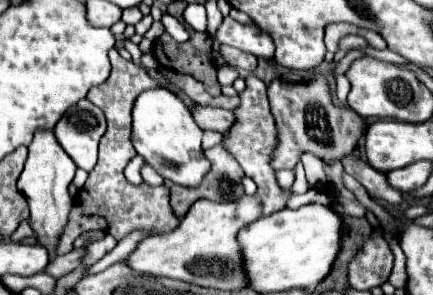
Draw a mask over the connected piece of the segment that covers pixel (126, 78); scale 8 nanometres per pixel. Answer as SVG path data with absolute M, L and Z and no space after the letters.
M117 49L109 51L109 59L111 59L111 67L113 67L111 77L103 85L97 85L87 93L87 99L105 113L107 133L101 137L101 143L99 143L99 161L97 161L95 169L89 173L87 183L79 191L79 197L73 203L71 213L69 213L69 223L65 225L65 229L57 241L57 247L55 247L57 255L69 253L73 249L73 241L81 233L91 231L85 227L105 231L105 233L113 235L115 241L121 241L123 237L127 237L133 231L147 231L149 235L157 235L157 233L169 233L169 231L177 229L181 223L181 219L171 209L169 189L165 185L163 187L131 185L123 175L125 165L137 155L135 147L131 143L131 109L133 109L139 93L159 87L159 83L143 67L135 65L133 61L125 61L117 53Z

